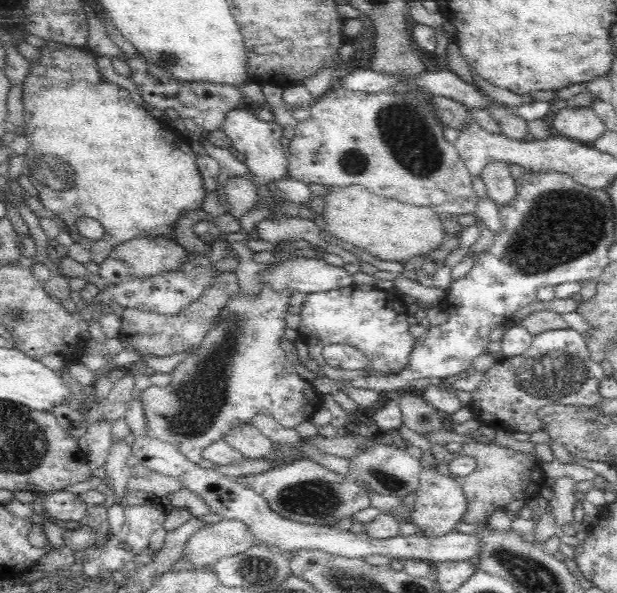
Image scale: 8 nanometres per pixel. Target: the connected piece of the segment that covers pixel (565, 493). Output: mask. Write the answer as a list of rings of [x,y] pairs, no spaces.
[[[564,476],[549,482],[554,487],[553,497],[550,498],[550,507],[552,507],[556,524],[561,527],[561,523],[569,525],[573,521],[573,504],[575,503],[575,491],[577,491],[577,482],[571,477]]]

